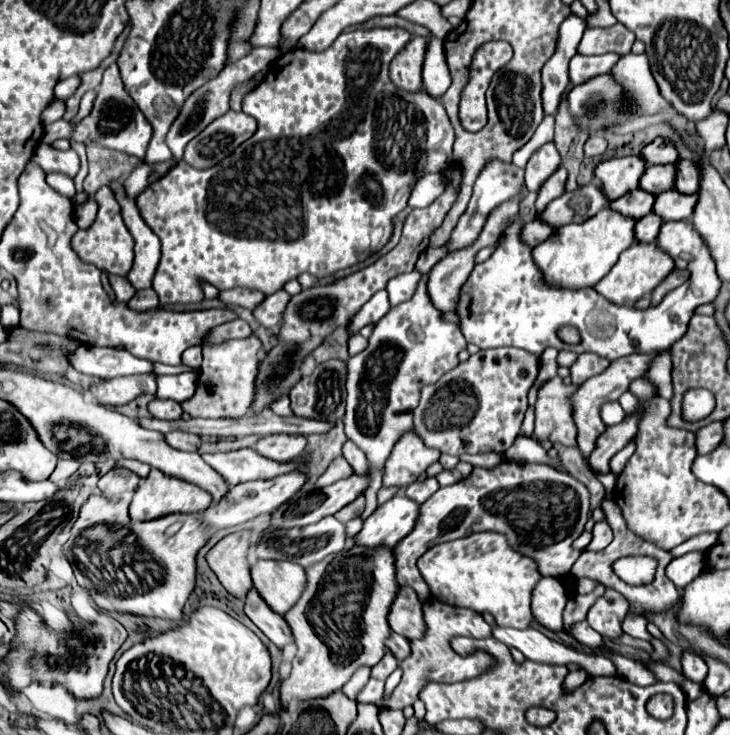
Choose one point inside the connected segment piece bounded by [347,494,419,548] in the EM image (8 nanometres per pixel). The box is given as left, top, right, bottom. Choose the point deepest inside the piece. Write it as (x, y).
(390, 521)

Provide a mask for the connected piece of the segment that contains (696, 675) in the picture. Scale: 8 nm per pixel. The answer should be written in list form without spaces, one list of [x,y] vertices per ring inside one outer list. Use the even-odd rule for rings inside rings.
[[[683,652],[681,666],[683,666],[683,674],[685,674],[689,680],[703,684],[705,676],[707,676],[707,664],[705,664],[705,660],[703,660],[701,656],[691,654],[691,652]]]

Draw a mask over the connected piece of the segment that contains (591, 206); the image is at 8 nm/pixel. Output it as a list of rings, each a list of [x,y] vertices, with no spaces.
[[[589,184],[573,192],[565,192],[549,202],[547,208],[539,214],[539,220],[551,228],[561,228],[571,222],[585,222],[589,216],[595,216],[607,206],[609,202],[605,196],[601,196],[601,188],[597,188],[597,184]]]

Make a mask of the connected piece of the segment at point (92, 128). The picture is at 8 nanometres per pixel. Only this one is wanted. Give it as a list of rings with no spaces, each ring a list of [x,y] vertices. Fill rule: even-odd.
[[[111,64],[105,70],[91,114],[87,118],[83,118],[75,128],[71,128],[65,120],[59,120],[57,122],[57,138],[73,138],[77,142],[91,140],[103,148],[131,154],[131,156],[137,156],[139,160],[145,160],[145,150],[147,150],[147,144],[151,140],[151,124],[145,120],[143,112],[133,102],[133,98],[125,92],[117,64]]]

